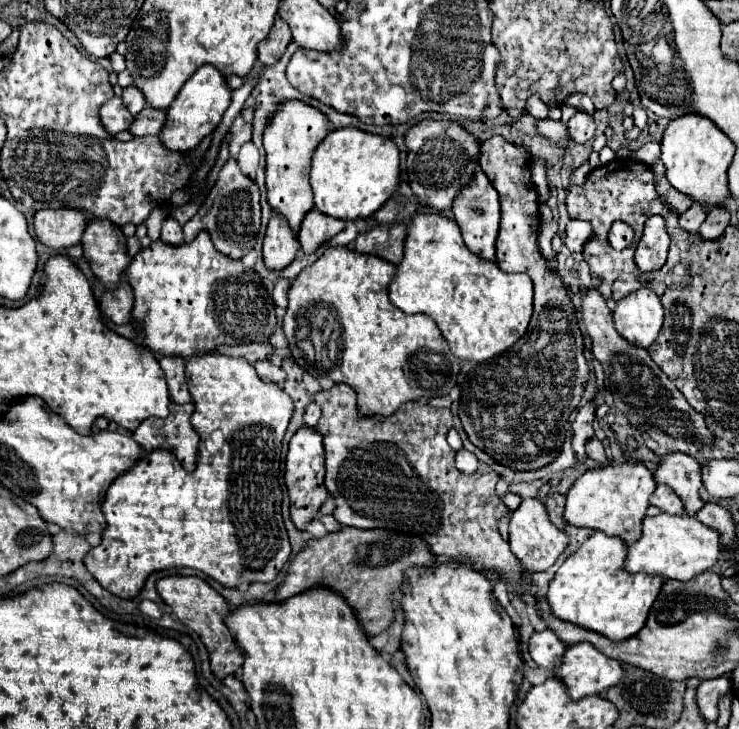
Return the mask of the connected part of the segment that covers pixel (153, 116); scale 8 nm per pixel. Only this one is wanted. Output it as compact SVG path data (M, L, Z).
M145 106L141 110L141 114L135 116L133 126L129 128L129 132L133 136L147 136L147 134L159 134L161 126L165 124L165 112L163 110L155 110L151 106Z

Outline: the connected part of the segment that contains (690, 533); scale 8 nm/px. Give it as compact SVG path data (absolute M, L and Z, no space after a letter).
M657 514L653 518L643 518L641 538L627 546L627 558L625 558L625 570L645 572L645 574L657 574L661 578L671 580L689 580L697 574L705 572L707 568L715 566L721 556L721 544L719 534L711 530L709 526L701 524L697 518L691 516L669 516L669 514Z

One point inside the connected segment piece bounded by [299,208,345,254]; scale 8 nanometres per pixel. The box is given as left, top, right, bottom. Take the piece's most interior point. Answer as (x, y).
(317, 228)

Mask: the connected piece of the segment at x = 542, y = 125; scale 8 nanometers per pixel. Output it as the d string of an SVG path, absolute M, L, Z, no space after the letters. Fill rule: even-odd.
M537 120L537 130L539 134L549 140L551 144L559 144L561 140L569 140L567 136L567 126L563 122L553 122L553 120Z

